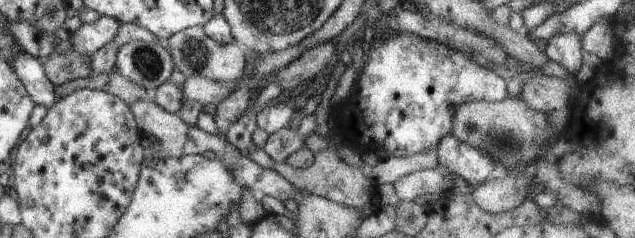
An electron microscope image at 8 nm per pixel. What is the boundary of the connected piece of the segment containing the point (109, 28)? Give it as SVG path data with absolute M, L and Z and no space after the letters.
M99 16L98 20L90 24L80 24L79 29L70 33L69 42L73 51L83 56L92 55L109 40L115 38L120 22L107 16Z

